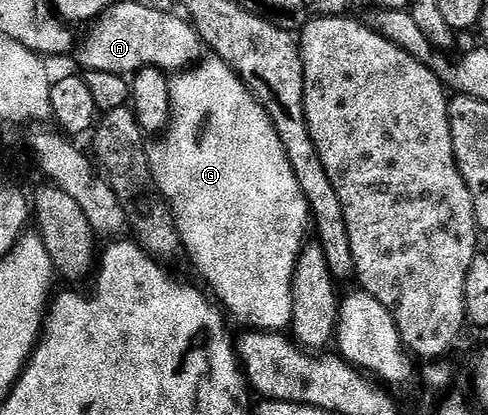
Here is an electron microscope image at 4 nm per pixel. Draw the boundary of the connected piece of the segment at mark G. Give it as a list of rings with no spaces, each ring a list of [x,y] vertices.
[[[217,57],[209,58],[203,58],[197,65],[175,74],[169,80],[171,120],[164,135],[166,140],[158,148],[150,151],[150,171],[154,175],[154,183],[158,186],[158,190],[170,204],[170,210],[174,212],[174,220],[178,226],[178,235],[182,239],[185,254],[187,256],[190,254],[194,258],[194,267],[202,274],[201,282],[209,288],[213,298],[225,308],[229,318],[239,319],[244,325],[243,328],[246,329],[282,333],[289,328],[292,321],[292,277],[296,269],[296,261],[308,239],[306,227],[308,231],[308,224],[311,222],[310,206],[304,193],[300,193],[300,183],[296,181],[296,175],[292,173],[292,167],[280,145],[280,139],[276,137],[274,126],[271,125],[264,109],[258,104],[258,100],[250,94],[250,90],[244,86],[229,65]]]

